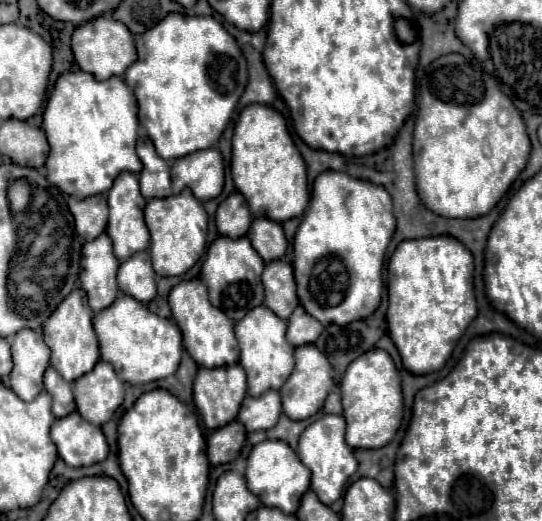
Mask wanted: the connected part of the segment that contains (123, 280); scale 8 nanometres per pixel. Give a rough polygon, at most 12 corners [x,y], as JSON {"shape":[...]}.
{"shape":[[150,254],[120,264],[118,286],[148,304],[156,296]]}

